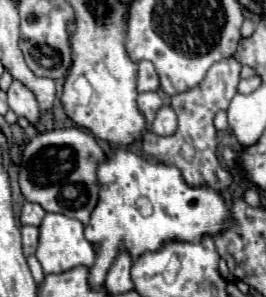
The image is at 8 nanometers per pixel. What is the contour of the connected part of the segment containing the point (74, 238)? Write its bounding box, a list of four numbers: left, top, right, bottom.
[36,213,96,273]

